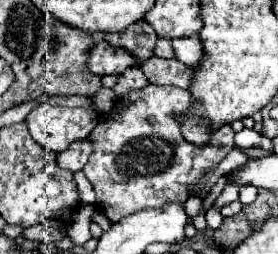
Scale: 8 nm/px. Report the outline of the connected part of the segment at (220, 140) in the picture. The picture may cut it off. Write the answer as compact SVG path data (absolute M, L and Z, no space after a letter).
M145 85L119 97L115 107L99 117L95 129L89 133L93 153L83 167L83 173L95 189L97 205L111 223L143 209L159 209L165 203L183 205L189 199L189 185L221 163L233 149L235 131L231 125L217 129L203 147L189 145L183 139L177 113L191 109L191 105L193 99L187 89Z

